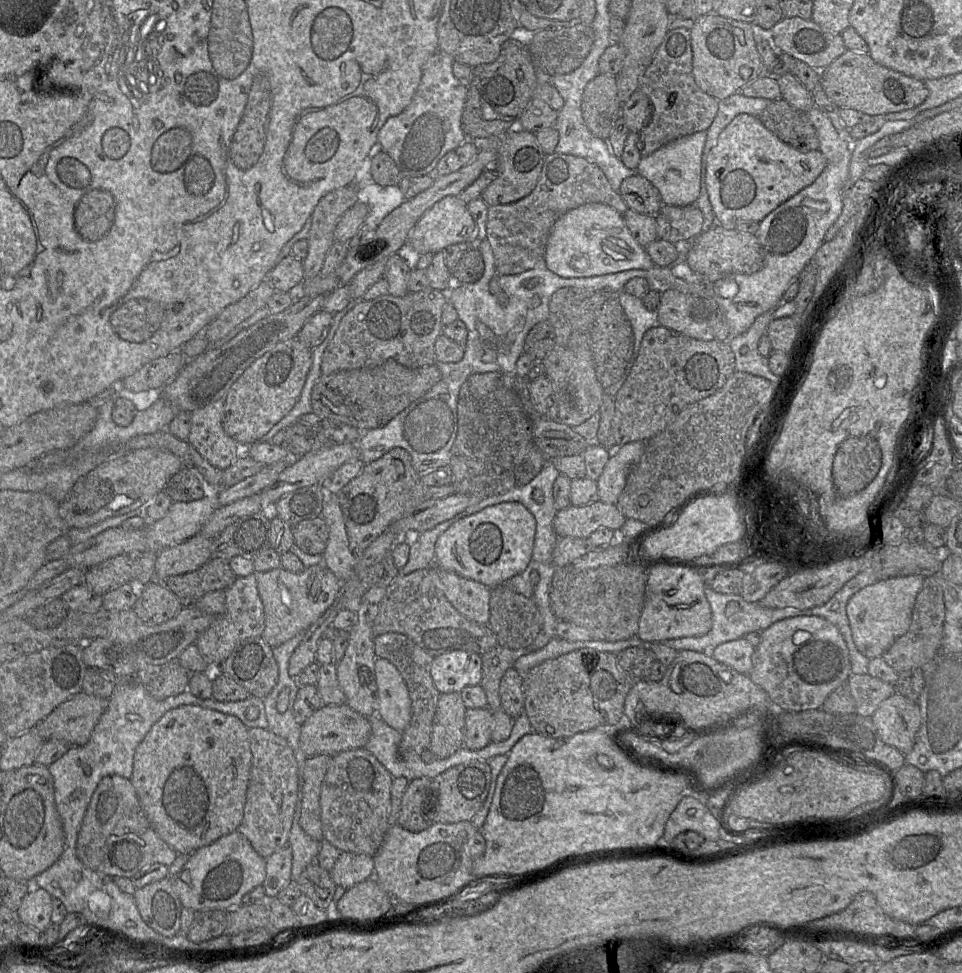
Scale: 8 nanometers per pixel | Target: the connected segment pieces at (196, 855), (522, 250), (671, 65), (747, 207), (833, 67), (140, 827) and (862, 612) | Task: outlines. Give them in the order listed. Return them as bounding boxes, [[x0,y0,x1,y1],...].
[[173,831,266,911],[486,152,628,275],[637,28,719,157],[706,114,827,229],[821,50,929,116],[76,775,177,878],[846,575,923,659]]

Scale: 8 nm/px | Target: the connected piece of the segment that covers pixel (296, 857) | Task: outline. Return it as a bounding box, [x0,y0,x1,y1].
[288,805,320,880]

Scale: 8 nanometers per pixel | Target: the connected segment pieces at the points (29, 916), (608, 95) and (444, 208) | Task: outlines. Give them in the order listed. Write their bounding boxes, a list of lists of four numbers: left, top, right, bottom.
[[16,887,52,932],[581,73,622,140],[407,196,476,255]]

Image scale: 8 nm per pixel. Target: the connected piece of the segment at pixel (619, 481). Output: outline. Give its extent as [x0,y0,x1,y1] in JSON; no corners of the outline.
[597,441,646,504]

